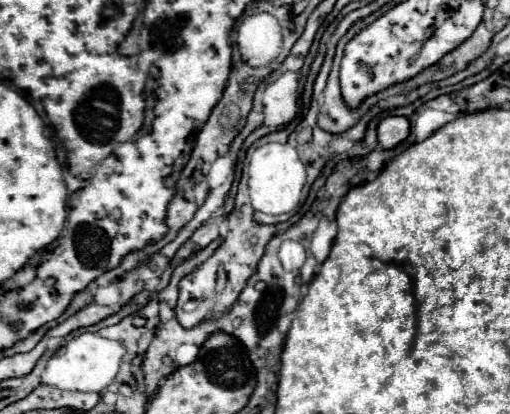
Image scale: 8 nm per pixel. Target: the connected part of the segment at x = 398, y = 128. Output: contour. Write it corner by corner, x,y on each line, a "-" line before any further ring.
385,117
377,125
377,139
383,149
393,149
409,135
409,119
407,117

